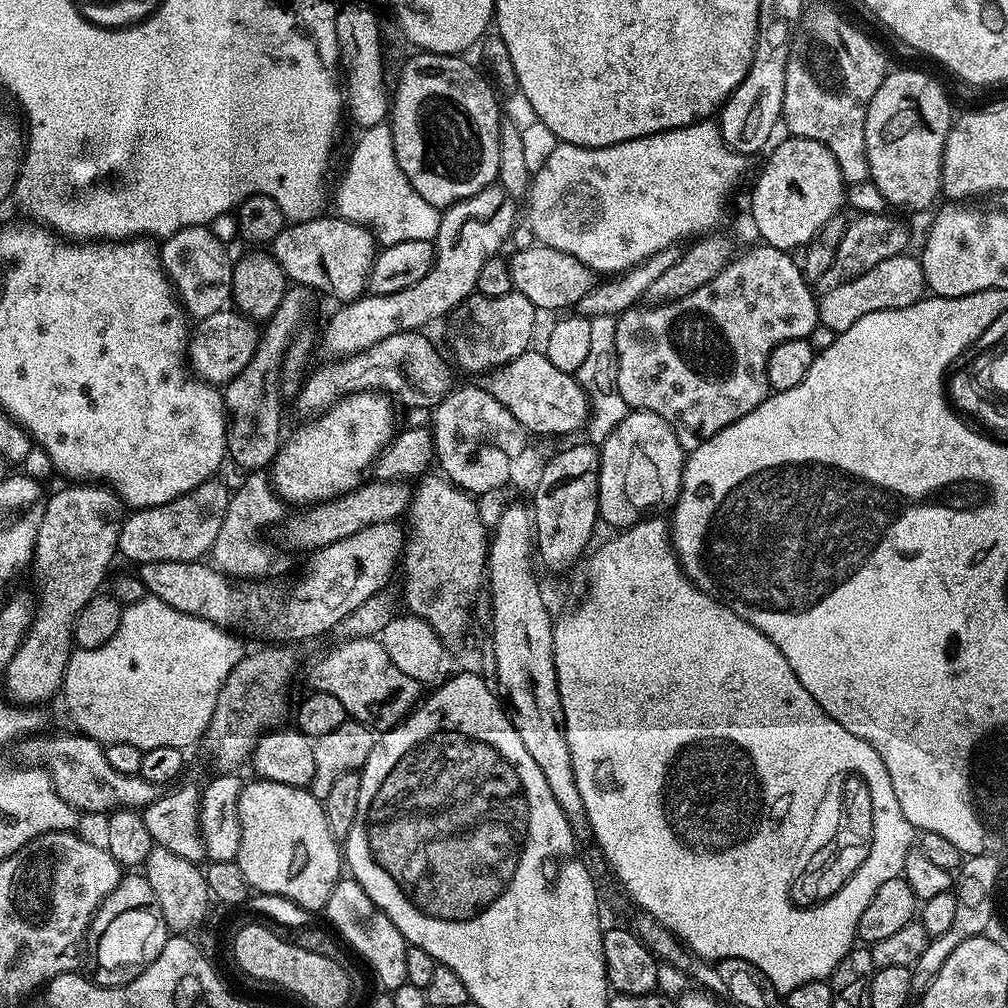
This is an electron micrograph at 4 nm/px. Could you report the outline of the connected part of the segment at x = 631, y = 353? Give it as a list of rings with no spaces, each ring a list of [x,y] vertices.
[[[763,242],[757,243],[757,248],[749,250],[745,256],[733,259],[713,280],[706,282],[706,286],[698,286],[694,294],[690,294],[681,300],[675,300],[673,304],[658,304],[646,308],[642,312],[641,307],[627,308],[622,315],[616,317],[616,357],[618,358],[618,390],[622,398],[628,403],[629,409],[642,412],[653,412],[658,418],[666,418],[666,422],[674,430],[678,442],[686,450],[702,446],[714,434],[718,434],[726,426],[738,422],[746,414],[753,412],[762,401],[768,399],[770,389],[766,378],[766,362],[774,350],[782,342],[791,340],[806,340],[819,321],[820,310],[817,297],[812,297],[809,281],[806,279],[801,265],[791,260],[789,253],[782,248],[775,248]]]

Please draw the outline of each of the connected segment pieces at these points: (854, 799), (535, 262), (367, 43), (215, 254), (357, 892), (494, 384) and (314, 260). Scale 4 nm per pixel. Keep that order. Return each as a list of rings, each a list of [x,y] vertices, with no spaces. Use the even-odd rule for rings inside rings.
[[[855,774],[845,777],[841,792],[841,816],[839,818],[839,833],[835,843],[823,851],[823,855],[815,855],[813,860],[799,873],[798,888],[805,903],[813,904],[828,900],[840,890],[842,882],[848,881],[858,868],[852,864],[852,852],[848,848],[840,848],[840,844],[848,844],[848,840],[864,840],[864,832],[873,834],[873,806],[871,805],[870,790],[863,779]]]
[[[535,247],[524,248],[521,252],[514,253],[508,261],[513,289],[530,298],[530,302],[537,310],[544,311],[545,308],[548,312],[559,313],[561,310],[571,309],[584,301],[588,291],[597,286],[597,273],[593,272],[590,266],[578,262],[578,258],[562,250]]]
[[[362,2],[342,4],[337,9],[335,34],[338,36],[347,115],[349,112],[362,130],[383,123],[391,109],[391,95],[389,89],[386,90],[382,32],[375,12]]]
[[[199,224],[179,228],[173,236],[167,237],[159,245],[158,251],[160,264],[167,272],[168,279],[189,317],[203,318],[229,307],[234,260],[233,257],[228,257],[229,249],[226,245],[214,238],[211,227]]]
[[[341,878],[337,882],[334,890],[330,890],[326,915],[328,915],[329,922],[333,924],[331,927],[338,933],[339,939],[349,949],[352,947],[372,967],[377,982],[384,987],[381,989],[392,990],[388,988],[400,988],[408,984],[406,950],[410,945],[398,930],[398,926],[394,926],[394,922],[390,922],[390,918],[386,918],[383,910],[374,906],[374,902],[370,902],[370,894],[366,894],[366,890],[362,890],[358,881]]]
[[[529,350],[522,353],[518,358],[514,358],[509,364],[504,364],[501,368],[493,368],[482,376],[482,387],[494,396],[514,414],[514,418],[521,423],[521,426],[528,434],[537,432],[540,436],[564,436],[567,432],[576,432],[585,427],[588,419],[588,399],[575,375],[570,372],[558,370],[550,358],[544,356],[543,351]]]
[[[321,214],[315,220],[307,220],[301,224],[289,223],[282,230],[282,234],[278,234],[278,238],[272,240],[270,251],[293,285],[303,286],[309,290],[317,288],[320,292],[332,291],[340,302],[358,300],[365,295],[368,288],[368,275],[376,261],[378,241],[364,226],[343,220],[336,214],[328,215]]]

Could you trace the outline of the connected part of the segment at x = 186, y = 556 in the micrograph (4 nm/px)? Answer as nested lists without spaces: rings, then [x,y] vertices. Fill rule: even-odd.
[[[213,478],[162,506],[129,511],[120,525],[119,555],[133,560],[136,566],[150,562],[186,562],[207,557],[218,538],[218,530],[222,530],[229,495],[230,488],[220,478]]]

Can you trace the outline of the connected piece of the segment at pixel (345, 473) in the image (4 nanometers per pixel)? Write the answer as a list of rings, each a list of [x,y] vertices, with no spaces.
[[[380,390],[351,392],[285,439],[270,465],[273,489],[292,506],[315,506],[354,490],[398,432],[393,401]]]

